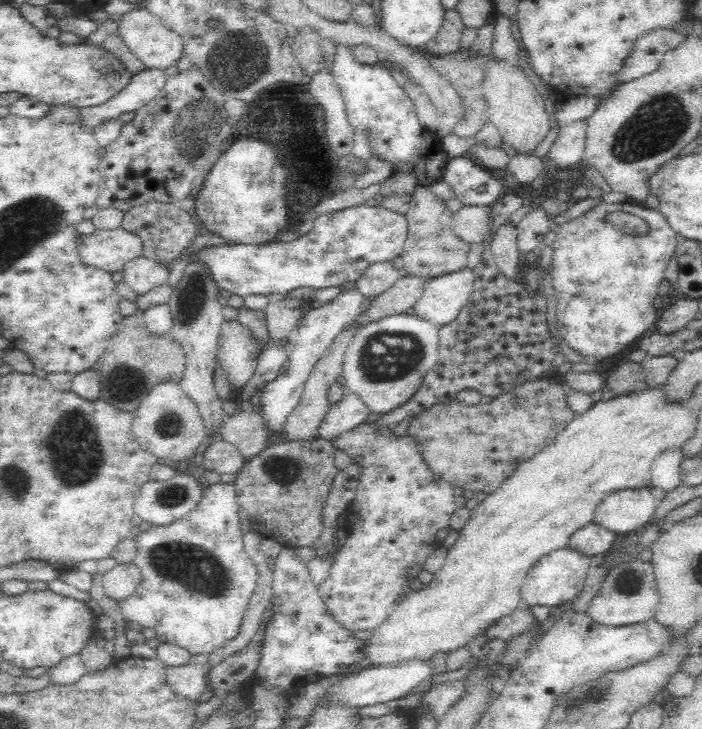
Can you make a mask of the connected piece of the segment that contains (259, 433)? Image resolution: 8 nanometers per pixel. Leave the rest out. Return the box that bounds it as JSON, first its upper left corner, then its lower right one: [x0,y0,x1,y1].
[220,410,268,460]

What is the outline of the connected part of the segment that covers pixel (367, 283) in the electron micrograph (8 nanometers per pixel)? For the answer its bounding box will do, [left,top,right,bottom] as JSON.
[356,263,400,298]

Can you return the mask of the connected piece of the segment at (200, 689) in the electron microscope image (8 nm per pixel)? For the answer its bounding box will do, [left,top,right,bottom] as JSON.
[165,664,208,706]

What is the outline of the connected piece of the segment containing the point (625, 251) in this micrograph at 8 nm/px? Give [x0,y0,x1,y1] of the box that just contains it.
[551,200,680,363]

